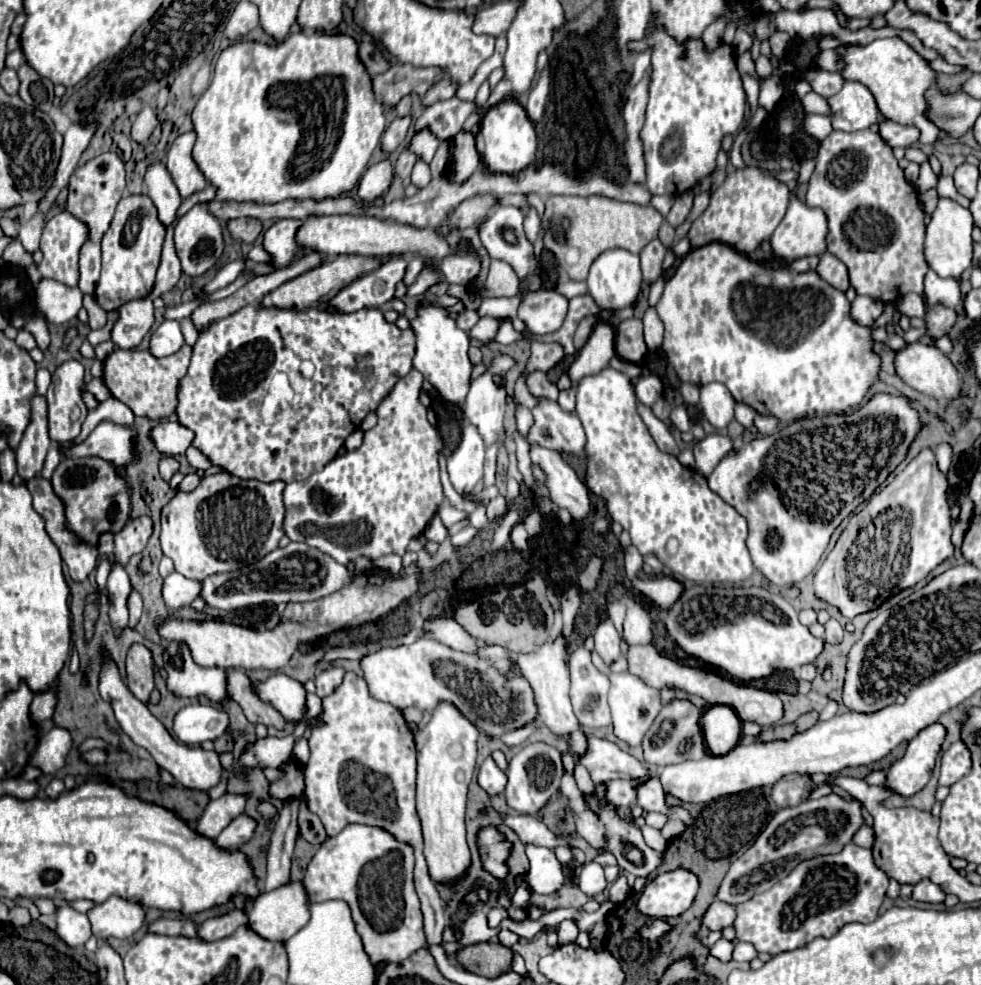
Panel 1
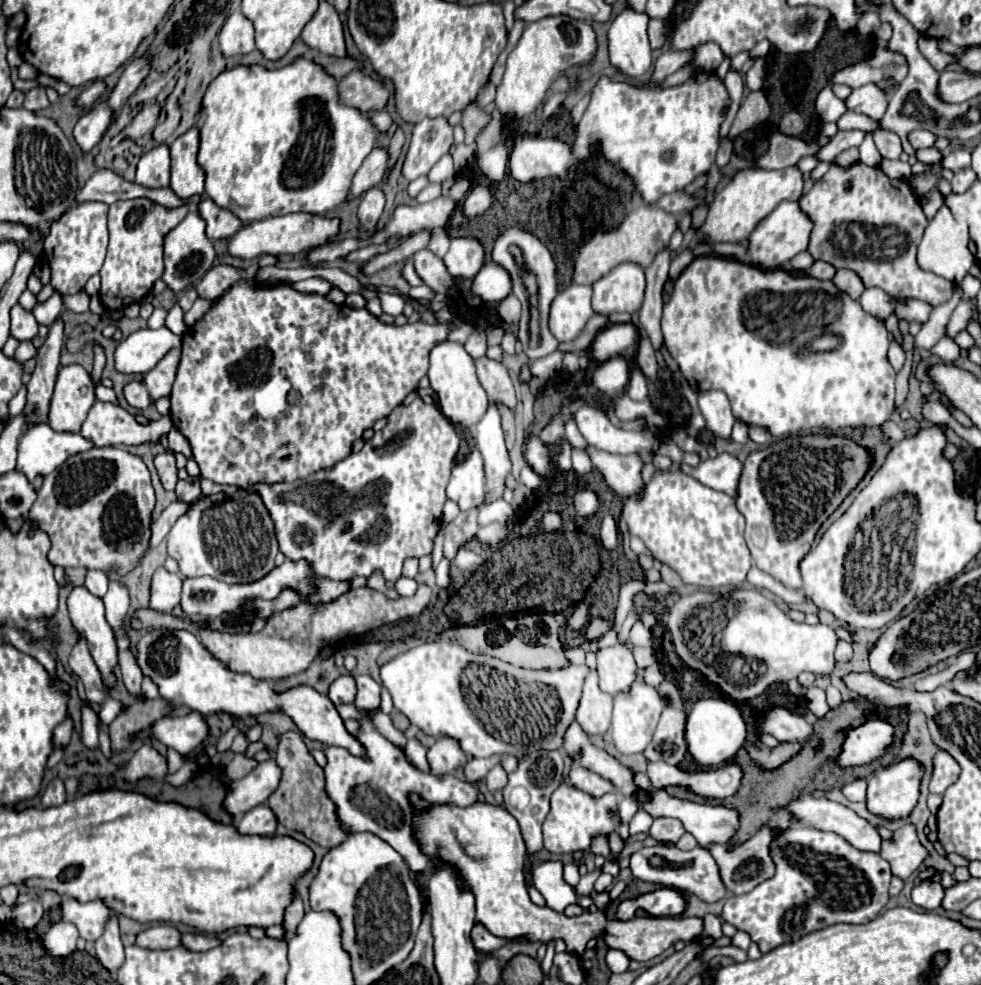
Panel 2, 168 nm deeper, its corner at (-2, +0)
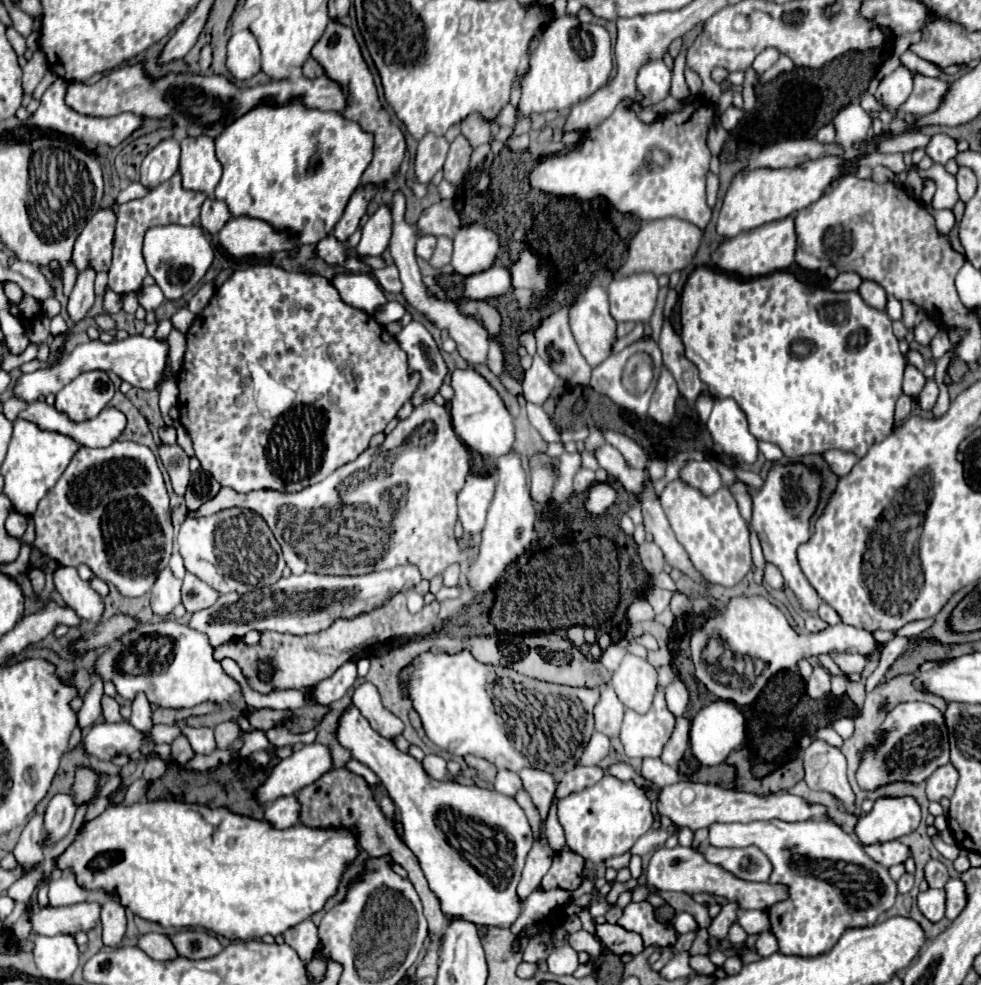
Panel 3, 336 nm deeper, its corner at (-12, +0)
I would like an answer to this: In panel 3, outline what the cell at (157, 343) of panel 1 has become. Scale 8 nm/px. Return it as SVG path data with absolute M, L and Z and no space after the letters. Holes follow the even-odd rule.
M142 334L130 336L126 340L114 340L108 344L104 344L100 340L90 340L86 344L76 346L70 354L62 354L54 364L42 364L40 370L30 372L30 374L22 374L14 384L14 396L30 404L30 402L38 400L40 394L42 396L56 394L72 378L76 378L82 372L90 372L90 370L112 370L124 382L128 382L136 388L154 390L160 384L166 360L168 360L168 342L160 342L156 338L144 338Z

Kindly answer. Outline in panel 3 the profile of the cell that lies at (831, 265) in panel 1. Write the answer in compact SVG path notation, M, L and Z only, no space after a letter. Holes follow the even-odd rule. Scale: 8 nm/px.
M864 280L864 282L860 284L858 292L860 292L862 300L864 300L868 306L872 306L872 308L876 308L876 310L886 310L886 298L888 298L888 294L884 292L884 288L880 288L880 284L870 282L870 280Z

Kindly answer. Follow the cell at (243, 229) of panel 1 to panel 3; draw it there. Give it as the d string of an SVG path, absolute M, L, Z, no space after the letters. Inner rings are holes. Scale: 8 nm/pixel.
M206 198L206 202L202 204L202 210L200 210L200 224L202 228L214 236L218 234L218 230L230 220L230 212L228 212L228 206L220 200L214 200L214 198Z

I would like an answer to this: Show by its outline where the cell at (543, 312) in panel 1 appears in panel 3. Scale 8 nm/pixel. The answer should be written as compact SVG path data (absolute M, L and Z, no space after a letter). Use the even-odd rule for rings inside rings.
M590 284L588 290L576 298L574 306L570 308L570 326L582 356L592 368L602 364L612 354L612 346L616 342L616 320L610 316L608 296L604 288L600 288L598 284Z

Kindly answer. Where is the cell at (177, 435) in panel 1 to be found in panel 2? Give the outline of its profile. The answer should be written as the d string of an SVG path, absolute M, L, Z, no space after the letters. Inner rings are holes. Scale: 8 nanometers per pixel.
M96 402L90 412L88 418L80 430L80 434L84 438L90 438L96 446L116 446L116 444L128 444L128 446L140 446L140 444L156 444L162 440L162 436L168 436L168 432L174 428L170 416L162 416L160 420L150 420L148 424L140 424L136 422L136 418L132 414L128 414L124 408L120 408L118 404L110 404L110 402Z

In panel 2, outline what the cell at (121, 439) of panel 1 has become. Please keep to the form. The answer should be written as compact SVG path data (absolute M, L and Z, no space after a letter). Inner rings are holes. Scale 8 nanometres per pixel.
M34 424L28 426L18 440L16 470L24 472L28 480L34 480L36 474L48 476L68 456L90 448L94 448L94 444L90 444L90 440L86 440L82 434L54 432L48 424Z

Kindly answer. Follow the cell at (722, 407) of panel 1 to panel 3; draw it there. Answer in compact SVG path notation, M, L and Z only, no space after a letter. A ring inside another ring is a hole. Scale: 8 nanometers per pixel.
M732 398L714 400L712 414L706 422L715 447L736 456L746 464L754 464L758 458L758 440L748 432L748 420L740 406Z

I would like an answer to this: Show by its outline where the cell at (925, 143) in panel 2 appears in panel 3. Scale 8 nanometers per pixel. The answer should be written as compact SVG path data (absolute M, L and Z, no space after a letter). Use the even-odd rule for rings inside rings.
M936 134L932 136L930 144L926 146L926 154L936 162L936 164L946 164L950 158L958 154L956 150L956 140L946 136L946 134Z

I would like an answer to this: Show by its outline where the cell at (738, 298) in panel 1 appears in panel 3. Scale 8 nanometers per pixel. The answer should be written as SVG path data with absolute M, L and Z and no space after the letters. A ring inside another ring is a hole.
M708 266L696 268L684 284L680 296L680 316L682 316L682 342L686 346L686 356L698 366L702 382L706 382L714 398L734 398L738 406L746 412L750 432L764 442L780 446L786 458L796 460L806 454L820 454L824 450L836 448L842 452L852 452L862 458L870 446L884 440L894 426L894 404L902 394L902 374L906 368L906 358L898 350L898 340L892 334L892 320L886 312L870 308L864 304L858 292L830 292L830 290L810 290L798 282L790 272L774 272L768 276L742 280L724 272L716 272Z

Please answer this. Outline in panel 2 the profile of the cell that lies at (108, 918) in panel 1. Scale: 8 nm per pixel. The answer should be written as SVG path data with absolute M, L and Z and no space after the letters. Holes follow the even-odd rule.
M64 900L62 902L62 920L70 920L76 924L80 936L86 942L98 940L102 936L102 928L106 928L106 920L112 916L112 910L102 904L102 900L94 902L78 902L78 900Z

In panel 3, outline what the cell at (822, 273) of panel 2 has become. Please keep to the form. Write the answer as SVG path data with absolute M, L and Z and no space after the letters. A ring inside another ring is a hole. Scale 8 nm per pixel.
M844 272L832 282L832 290L836 292L848 292L848 290L858 290L862 278L856 272Z

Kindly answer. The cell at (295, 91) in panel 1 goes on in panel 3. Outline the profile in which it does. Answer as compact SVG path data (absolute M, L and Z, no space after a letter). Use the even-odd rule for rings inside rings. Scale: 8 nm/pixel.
M298 100L286 106L258 106L232 122L216 138L216 156L224 166L224 174L214 190L214 198L226 202L232 216L258 218L274 230L298 238L300 244L318 244L340 220L360 184L362 172L372 160L372 150L372 134L364 132L356 122L346 120L340 112L310 110Z

